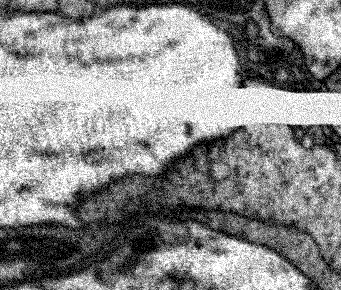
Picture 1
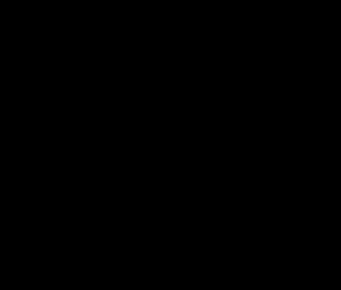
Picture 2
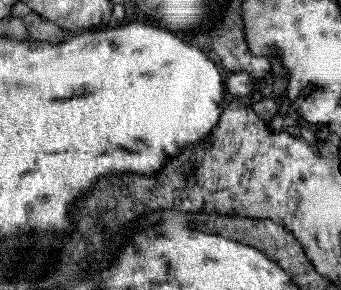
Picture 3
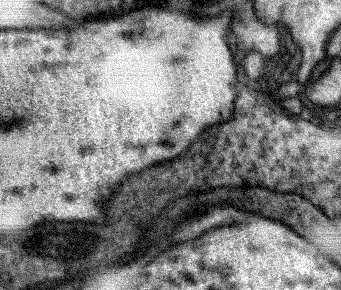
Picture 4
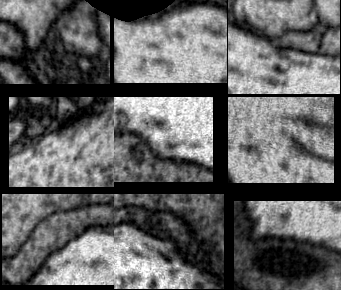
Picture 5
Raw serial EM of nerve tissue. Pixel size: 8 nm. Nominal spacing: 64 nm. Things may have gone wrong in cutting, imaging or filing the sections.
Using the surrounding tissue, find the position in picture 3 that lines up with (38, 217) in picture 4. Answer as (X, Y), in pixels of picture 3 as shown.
(18, 225)

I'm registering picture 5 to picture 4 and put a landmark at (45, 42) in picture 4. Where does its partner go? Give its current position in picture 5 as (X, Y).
(297, 63)

